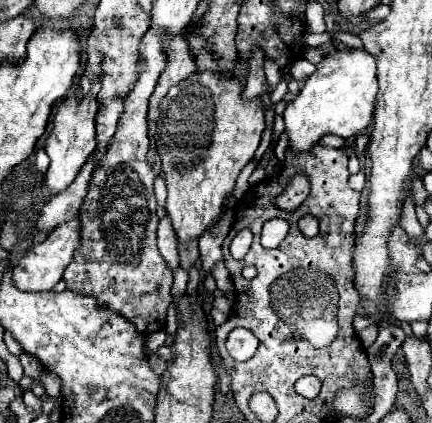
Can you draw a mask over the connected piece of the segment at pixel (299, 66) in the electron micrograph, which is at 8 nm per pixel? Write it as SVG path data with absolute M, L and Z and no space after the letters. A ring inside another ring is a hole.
M297 60L293 66L291 66L291 74L293 76L311 76L315 72L315 66L307 60Z

